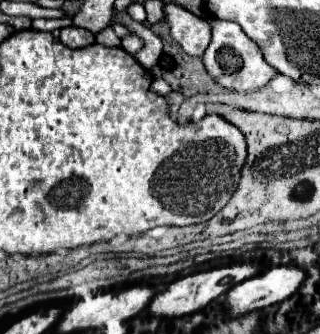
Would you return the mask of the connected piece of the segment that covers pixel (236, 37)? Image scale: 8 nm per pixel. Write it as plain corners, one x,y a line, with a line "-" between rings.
208,17
208,25
212,27
212,41
204,51
204,65
218,85
234,91
252,91
264,87
274,77
276,71
264,61
256,43
244,35
238,23

